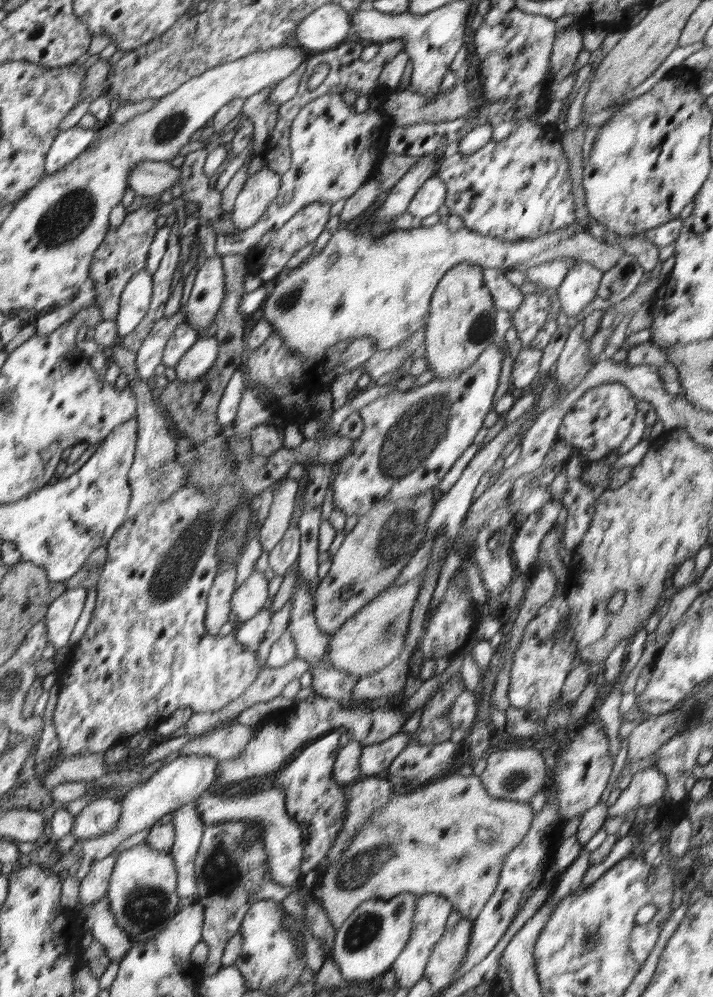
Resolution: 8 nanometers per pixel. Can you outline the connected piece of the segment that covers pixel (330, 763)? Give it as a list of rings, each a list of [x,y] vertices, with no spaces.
[[[333,730],[318,738],[298,754],[273,780],[271,788],[282,789],[286,795],[286,812],[302,833],[303,858],[300,872],[306,876],[316,867],[324,864],[324,857],[332,848],[343,825],[346,792],[336,784],[332,770],[341,750],[341,731]]]

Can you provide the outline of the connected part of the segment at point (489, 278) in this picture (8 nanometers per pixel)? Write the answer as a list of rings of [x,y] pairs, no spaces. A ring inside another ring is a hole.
[[[500,268],[483,269],[482,276],[485,286],[491,293],[494,307],[497,310],[508,311],[511,316],[514,315],[516,309],[520,308],[525,296],[520,294],[520,288],[509,282]]]

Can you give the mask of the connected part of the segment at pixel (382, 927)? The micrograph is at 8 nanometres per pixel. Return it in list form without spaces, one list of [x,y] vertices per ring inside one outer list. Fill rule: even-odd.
[[[402,893],[389,899],[364,901],[335,931],[332,958],[347,981],[363,981],[388,971],[412,934],[412,918],[419,895]]]

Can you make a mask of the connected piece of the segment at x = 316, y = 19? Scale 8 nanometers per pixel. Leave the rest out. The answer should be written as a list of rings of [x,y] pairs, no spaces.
[[[332,2],[319,6],[300,21],[294,43],[305,51],[322,53],[334,50],[352,37],[351,14]]]

